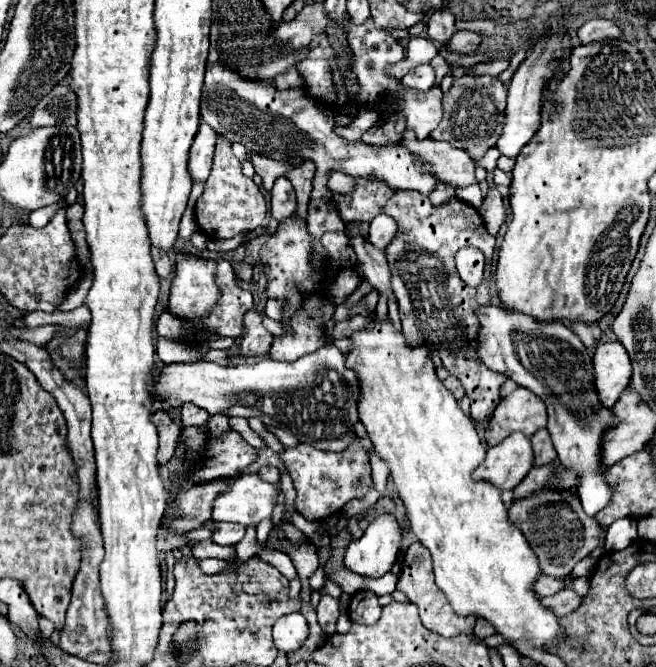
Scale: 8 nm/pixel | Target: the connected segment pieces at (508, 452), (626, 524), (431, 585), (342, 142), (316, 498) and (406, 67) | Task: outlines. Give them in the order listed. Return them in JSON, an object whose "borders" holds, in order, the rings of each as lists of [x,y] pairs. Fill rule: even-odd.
{"borders":[[[[515,432],[497,446],[487,448],[487,456],[473,472],[473,478],[493,482],[501,490],[511,490],[533,468],[533,460],[531,440]]],[[[621,518],[607,528],[604,548],[607,552],[620,551],[630,546],[637,538],[637,522],[631,518]]],[[[413,542],[409,546],[409,550],[405,552],[405,560],[401,566],[401,574],[399,574],[399,582],[397,582],[397,590],[401,590],[403,594],[407,594],[407,598],[419,608],[421,614],[421,622],[441,634],[441,636],[457,636],[457,634],[471,634],[473,632],[473,624],[475,624],[475,616],[457,616],[449,602],[445,600],[443,592],[439,592],[435,580],[433,580],[433,570],[431,570],[431,556],[427,552],[427,548],[419,542]]],[[[207,64],[205,72],[205,86],[201,96],[201,118],[217,134],[229,138],[231,142],[243,144],[249,152],[267,156],[271,160],[285,160],[285,158],[309,158],[317,166],[311,202],[309,202],[309,216],[307,228],[315,238],[315,260],[321,262],[327,258],[327,252],[319,244],[325,232],[343,232],[345,222],[333,208],[333,193],[327,188],[327,176],[331,170],[341,170],[351,176],[375,176],[383,180],[391,188],[399,190],[417,190],[423,196],[429,196],[437,186],[437,176],[427,168],[423,160],[415,154],[407,152],[403,144],[385,144],[373,146],[361,140],[349,142],[333,132],[333,112],[325,104],[311,100],[305,90],[283,90],[279,92],[273,84],[265,82],[251,82],[241,78],[239,74],[231,72],[229,68],[215,64]]],[[[357,438],[347,450],[335,454],[335,452],[323,452],[317,448],[311,448],[307,444],[301,444],[297,448],[287,448],[281,458],[293,478],[293,486],[297,490],[297,512],[303,514],[307,520],[319,520],[329,514],[341,512],[341,508],[353,500],[363,498],[365,492],[371,488],[371,466],[369,466],[369,452],[373,450],[369,438],[361,440]]],[[[423,36],[411,38],[411,40],[409,40],[409,46],[407,46],[405,58],[403,58],[399,64],[393,64],[393,66],[389,68],[389,72],[391,72],[395,78],[401,78],[403,74],[411,72],[415,66],[431,62],[435,54],[437,54],[437,46],[435,46],[433,40],[423,38]]]]}

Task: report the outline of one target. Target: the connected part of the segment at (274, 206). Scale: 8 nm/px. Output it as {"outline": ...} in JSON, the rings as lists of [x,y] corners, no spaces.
{"outline":[[[281,176],[275,180],[275,186],[271,190],[271,214],[279,222],[287,220],[295,212],[297,200],[295,200],[295,190],[289,178]]]}

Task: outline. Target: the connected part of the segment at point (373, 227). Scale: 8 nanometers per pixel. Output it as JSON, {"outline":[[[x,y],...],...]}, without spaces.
{"outline":[[[383,212],[369,222],[369,242],[379,250],[385,250],[391,244],[395,232],[397,232],[397,222]]]}

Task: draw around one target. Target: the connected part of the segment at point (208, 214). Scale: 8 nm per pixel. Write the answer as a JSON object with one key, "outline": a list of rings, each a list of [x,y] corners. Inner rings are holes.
{"outline":[[[219,138],[215,148],[213,168],[205,182],[205,192],[195,206],[195,220],[199,230],[213,240],[233,238],[235,234],[251,232],[257,226],[261,226],[265,216],[267,216],[267,202],[263,192],[251,178],[243,176],[241,162],[233,156],[231,142],[225,142],[223,138]]]}

